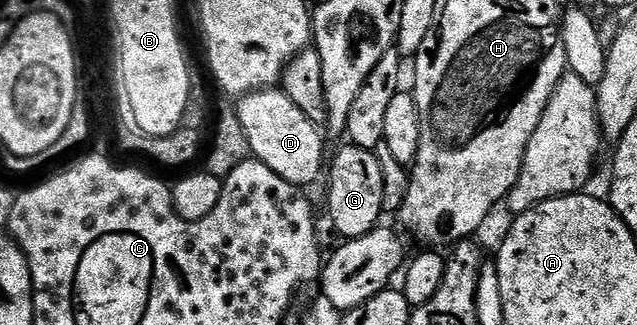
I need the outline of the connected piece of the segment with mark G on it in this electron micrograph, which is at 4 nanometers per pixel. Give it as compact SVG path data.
M344 143L344 146L341 147L340 150L337 151L336 154L331 154L330 164L326 169L326 181L328 177L328 217L332 220L332 225L337 229L338 232L341 233L344 239L351 239L360 236L366 236L368 232L372 229L377 228L381 224L380 217L383 218L385 216L384 208L382 207L382 167L378 163L378 159L376 158L375 152L371 149L363 149L362 147L358 147L357 145L353 145L351 143Z

